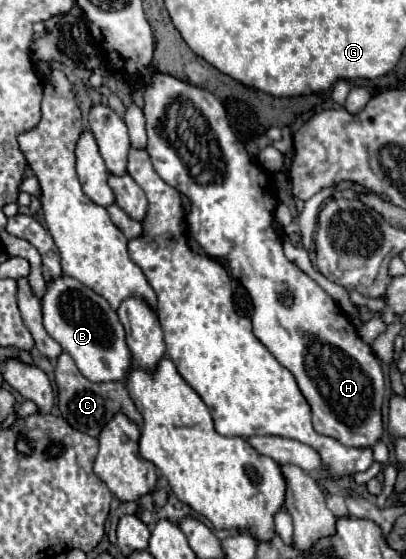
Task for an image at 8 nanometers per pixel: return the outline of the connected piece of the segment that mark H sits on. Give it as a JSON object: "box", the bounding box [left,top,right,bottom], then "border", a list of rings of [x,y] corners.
{"box":[144,73,384,449],"border":[[[156,73],[154,85],[144,93],[144,115],[148,129],[146,151],[156,173],[190,199],[190,213],[186,217],[190,235],[208,257],[228,265],[228,273],[238,279],[252,297],[254,335],[296,377],[302,395],[312,407],[314,429],[320,435],[338,439],[346,447],[372,449],[384,433],[380,411],[384,399],[382,367],[370,345],[360,341],[354,325],[344,313],[340,313],[334,299],[314,279],[284,257],[282,243],[272,227],[276,195],[270,187],[270,177],[256,163],[252,163],[244,145],[236,139],[228,125],[224,105],[206,89],[184,83],[172,75]]]}

